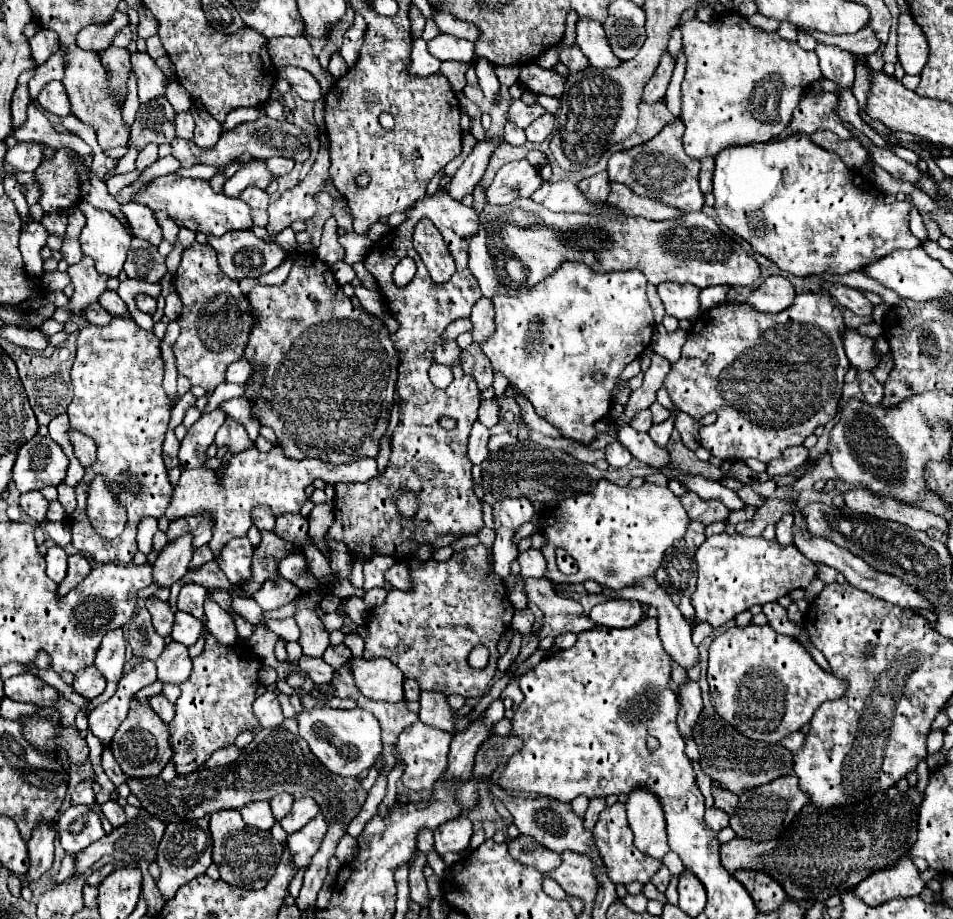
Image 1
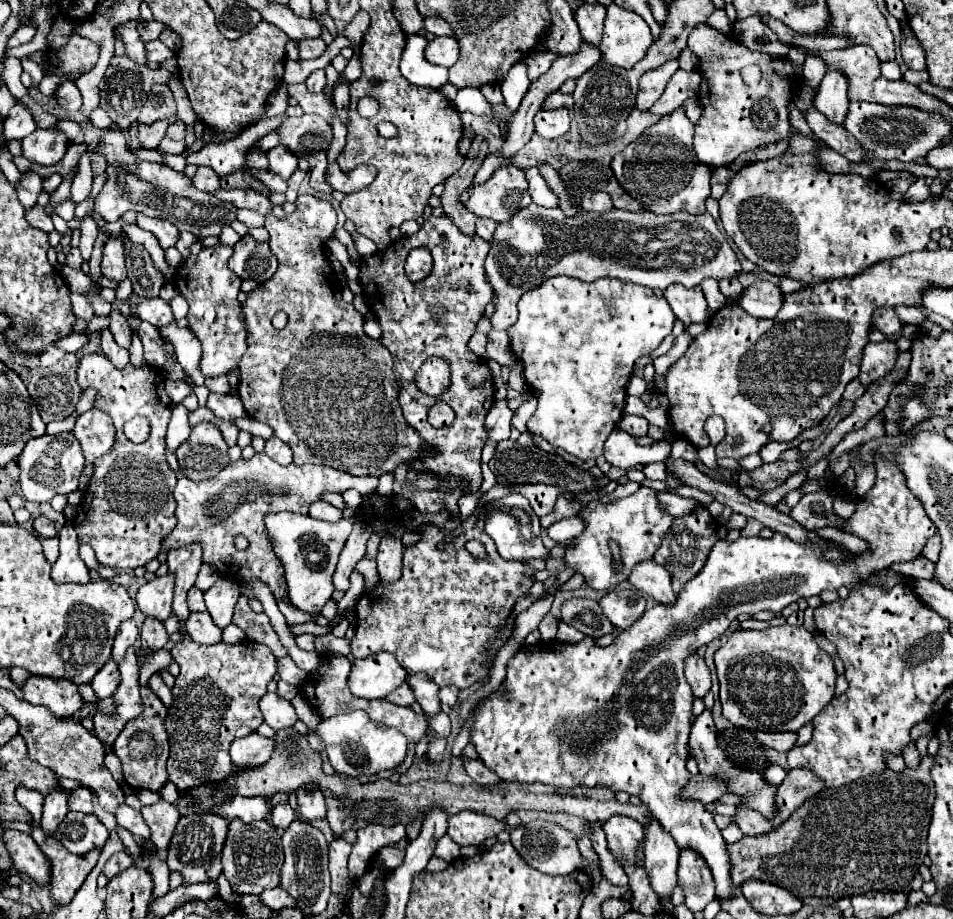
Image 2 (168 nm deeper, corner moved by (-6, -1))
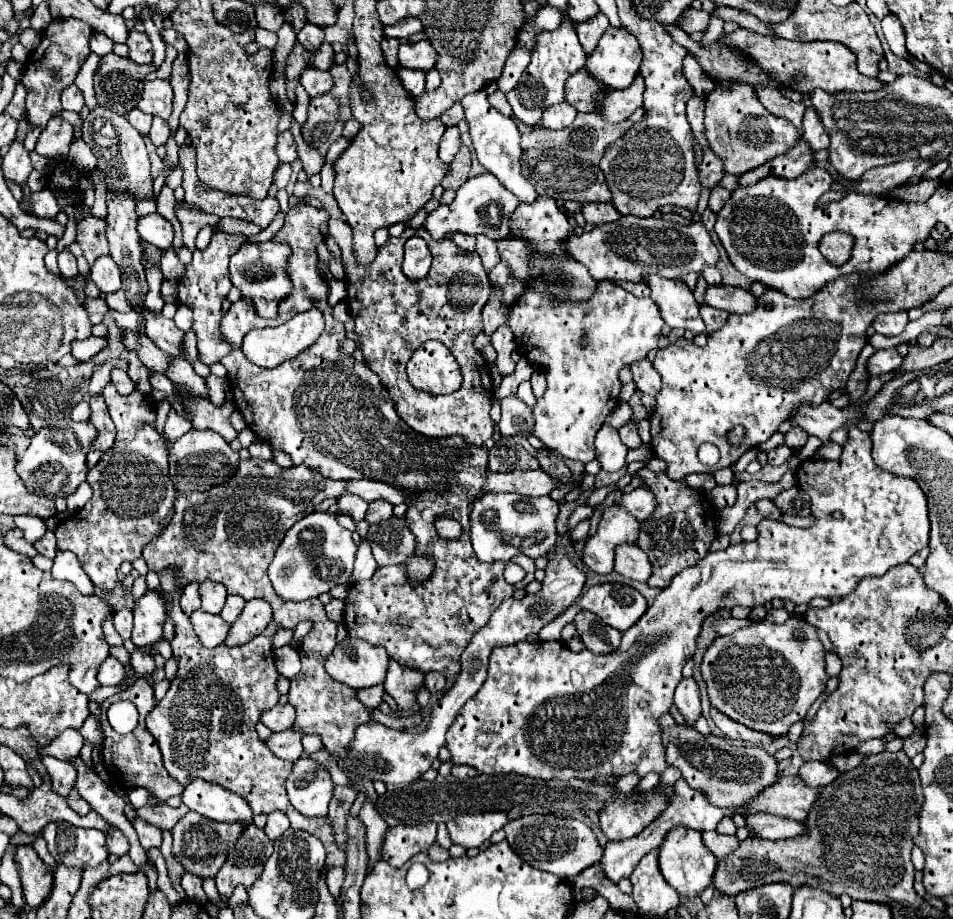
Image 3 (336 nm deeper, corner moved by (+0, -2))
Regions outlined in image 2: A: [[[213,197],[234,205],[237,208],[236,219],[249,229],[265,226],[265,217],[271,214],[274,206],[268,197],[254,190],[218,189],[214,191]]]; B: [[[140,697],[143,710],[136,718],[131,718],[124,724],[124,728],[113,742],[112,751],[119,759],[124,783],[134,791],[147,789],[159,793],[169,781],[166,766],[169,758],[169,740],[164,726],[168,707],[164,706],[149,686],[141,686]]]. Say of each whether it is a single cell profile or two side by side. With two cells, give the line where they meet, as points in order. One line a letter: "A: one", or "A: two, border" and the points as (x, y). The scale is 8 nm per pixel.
A: two, border (237, 209), (251, 209), (264, 217)
B: one

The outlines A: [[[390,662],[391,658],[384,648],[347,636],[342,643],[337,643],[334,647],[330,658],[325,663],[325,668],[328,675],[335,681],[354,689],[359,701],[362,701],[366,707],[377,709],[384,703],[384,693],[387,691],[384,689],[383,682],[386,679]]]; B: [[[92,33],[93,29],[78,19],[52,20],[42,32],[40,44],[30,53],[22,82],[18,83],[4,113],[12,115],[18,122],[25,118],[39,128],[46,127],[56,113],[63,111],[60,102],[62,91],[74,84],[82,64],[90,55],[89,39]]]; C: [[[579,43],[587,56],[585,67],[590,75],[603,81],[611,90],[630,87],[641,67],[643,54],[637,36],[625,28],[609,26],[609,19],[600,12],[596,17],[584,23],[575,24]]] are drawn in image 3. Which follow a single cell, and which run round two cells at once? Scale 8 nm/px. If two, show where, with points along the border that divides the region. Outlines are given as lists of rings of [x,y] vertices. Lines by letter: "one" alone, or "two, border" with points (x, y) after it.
A: two, border (382, 684), (374, 684), (355, 690)
B: two, border (21, 83), (27, 89), (24, 100), (25, 118)
C: two, border (608, 25), (597, 40), (592, 52), (587, 56)

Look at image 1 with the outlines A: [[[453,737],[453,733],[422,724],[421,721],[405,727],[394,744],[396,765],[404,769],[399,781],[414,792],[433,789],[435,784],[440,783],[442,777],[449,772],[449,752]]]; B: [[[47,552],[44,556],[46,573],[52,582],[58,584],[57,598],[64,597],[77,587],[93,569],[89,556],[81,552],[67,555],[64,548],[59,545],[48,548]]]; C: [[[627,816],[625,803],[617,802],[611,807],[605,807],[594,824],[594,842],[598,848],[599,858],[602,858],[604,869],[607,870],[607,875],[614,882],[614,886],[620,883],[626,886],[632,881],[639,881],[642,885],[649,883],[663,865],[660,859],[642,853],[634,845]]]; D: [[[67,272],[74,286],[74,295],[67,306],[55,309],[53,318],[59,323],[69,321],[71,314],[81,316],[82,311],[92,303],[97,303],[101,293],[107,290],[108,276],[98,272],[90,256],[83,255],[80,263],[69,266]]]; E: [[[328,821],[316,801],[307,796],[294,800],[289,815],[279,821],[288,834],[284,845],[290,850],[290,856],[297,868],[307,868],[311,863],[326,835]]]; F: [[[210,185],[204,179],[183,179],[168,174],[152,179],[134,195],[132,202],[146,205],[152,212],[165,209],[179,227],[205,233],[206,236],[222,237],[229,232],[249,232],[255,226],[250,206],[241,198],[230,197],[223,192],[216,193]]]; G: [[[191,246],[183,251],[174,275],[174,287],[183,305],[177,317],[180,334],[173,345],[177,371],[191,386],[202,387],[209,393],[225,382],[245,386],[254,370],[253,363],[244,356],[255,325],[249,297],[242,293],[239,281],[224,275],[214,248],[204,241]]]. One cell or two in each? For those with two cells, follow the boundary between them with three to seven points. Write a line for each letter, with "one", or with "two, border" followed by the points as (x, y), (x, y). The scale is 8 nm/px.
A: one
B: two, border (69, 555), (66, 558), (65, 575), (58, 584)
C: one
D: one
E: two, border (320, 809), (312, 820), (308, 821), (297, 831), (288, 834)
F: one
G: two, border (243, 356), (234, 360), (227, 367), (225, 370), (226, 381)

